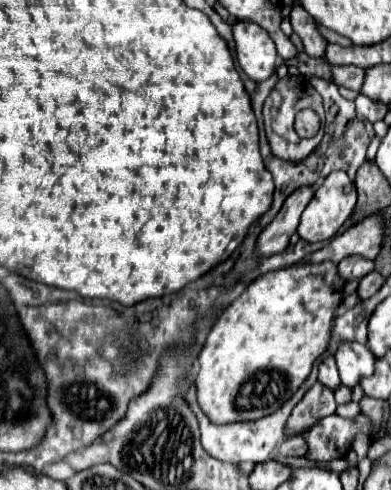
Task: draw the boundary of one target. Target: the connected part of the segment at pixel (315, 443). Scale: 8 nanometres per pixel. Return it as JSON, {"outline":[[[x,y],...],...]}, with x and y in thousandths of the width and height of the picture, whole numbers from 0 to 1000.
{"outline":[[[859,845],[824,853],[772,890],[783,894],[793,922],[783,935],[808,943],[844,943],[875,935],[895,918],[895,902],[916,882],[941,886],[951,878],[946,857],[921,845],[910,857],[885,857]]]}

